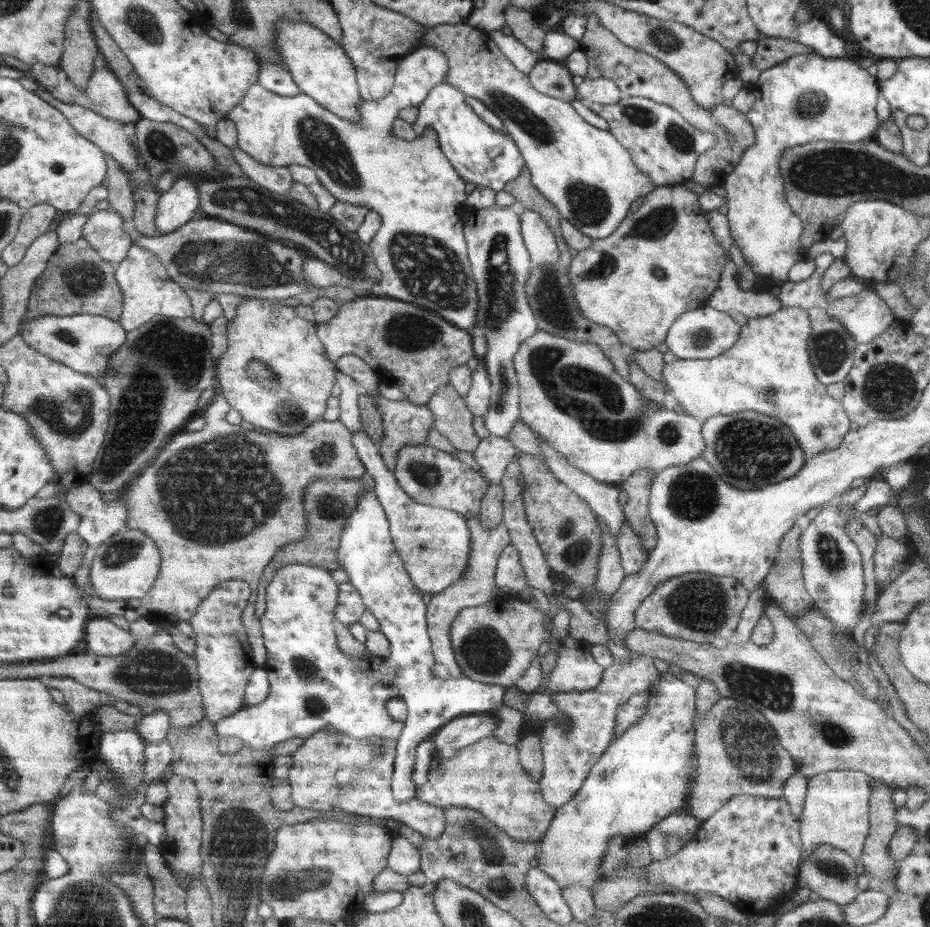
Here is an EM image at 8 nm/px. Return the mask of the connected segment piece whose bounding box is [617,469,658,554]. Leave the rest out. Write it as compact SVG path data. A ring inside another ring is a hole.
M648 469L636 470L625 481L619 482L620 490L628 494L623 511L628 523L636 531L636 538L640 538L645 551L649 552L656 546L657 530L649 515L650 487L655 472Z

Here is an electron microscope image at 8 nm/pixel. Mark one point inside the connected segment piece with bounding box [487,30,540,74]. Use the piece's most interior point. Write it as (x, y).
(523, 59)

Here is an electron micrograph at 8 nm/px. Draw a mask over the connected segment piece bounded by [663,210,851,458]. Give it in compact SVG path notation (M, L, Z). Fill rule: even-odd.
M722 210L710 211L708 216L712 232L719 245L725 250L726 264L722 269L719 288L710 294L707 306L729 314L740 312L749 320L741 327L739 340L724 354L706 360L676 359L666 363L663 368L663 377L667 388L672 392L683 412L691 414L701 423L713 416L752 410L783 422L796 437L807 458L825 450L836 450L842 444L842 439L850 432L851 420L844 412L841 402L832 399L827 394L825 385L814 374L808 354L808 338L812 331L808 310L800 307L781 307L780 300L766 291L758 292L754 289L743 292L740 290L739 283L734 280L734 276L740 272L745 262L740 249L729 249L733 238L727 216Z

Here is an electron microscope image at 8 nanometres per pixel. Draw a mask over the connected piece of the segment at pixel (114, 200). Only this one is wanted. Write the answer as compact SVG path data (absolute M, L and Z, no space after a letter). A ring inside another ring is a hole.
M105 155L107 162L107 197L110 209L115 210L124 221L134 216L133 190L129 176L111 156Z

